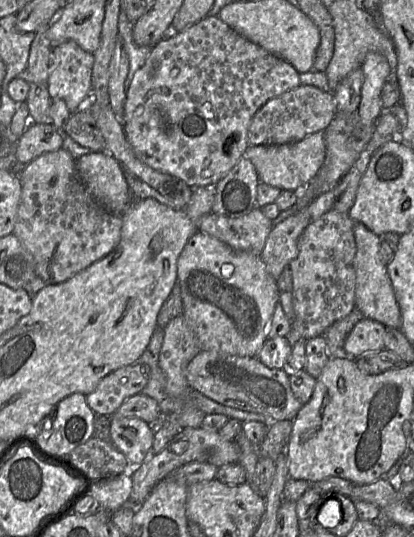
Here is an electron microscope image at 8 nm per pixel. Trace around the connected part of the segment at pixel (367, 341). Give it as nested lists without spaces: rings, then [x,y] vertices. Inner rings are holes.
[[[361,319],[347,335],[343,352],[353,359],[366,353],[376,352],[385,348],[385,326],[368,319]]]

